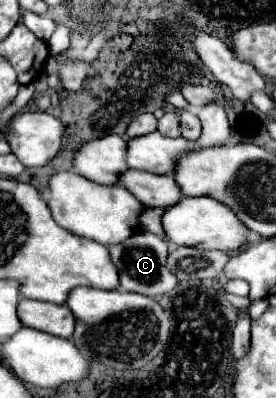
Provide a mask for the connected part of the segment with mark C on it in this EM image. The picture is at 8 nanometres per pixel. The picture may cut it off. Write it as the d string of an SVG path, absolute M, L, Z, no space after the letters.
M137 231L133 239L119 243L117 247L109 247L113 263L119 267L121 291L133 291L147 297L157 297L169 293L177 285L177 277L167 269L167 241L149 231Z

